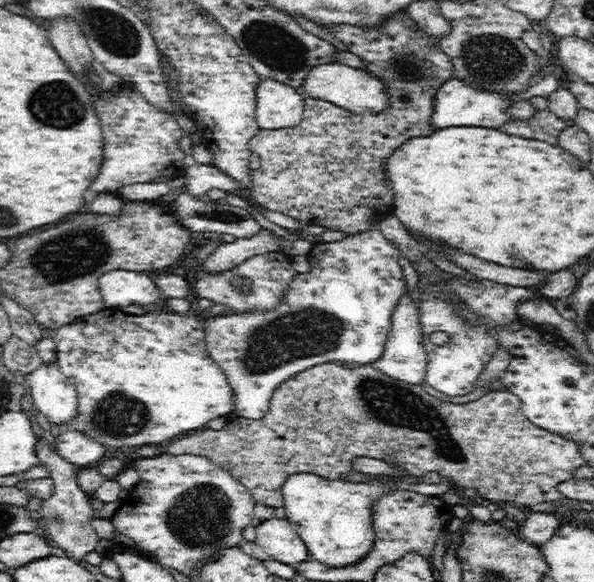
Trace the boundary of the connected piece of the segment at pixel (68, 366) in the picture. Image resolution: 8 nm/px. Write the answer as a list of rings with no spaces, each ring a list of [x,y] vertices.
[[[105,308],[79,317],[57,330],[51,340],[57,349],[56,363],[74,384],[79,408],[64,428],[74,428],[113,448],[155,445],[189,430],[203,428],[211,418],[230,414],[235,404],[231,385],[223,370],[205,348],[205,326],[193,316],[149,311],[143,316]]]

